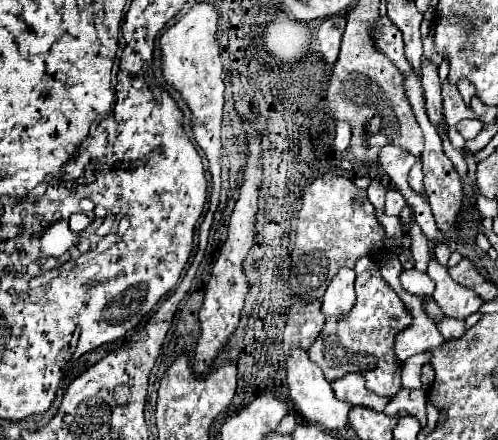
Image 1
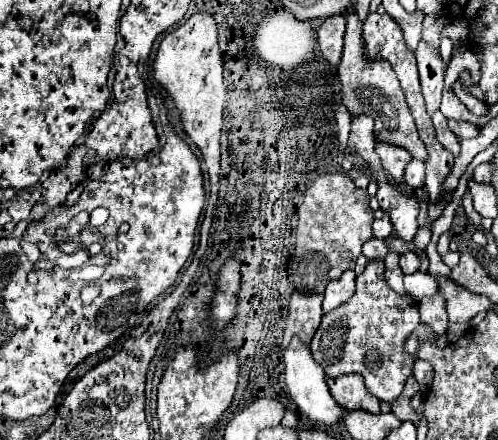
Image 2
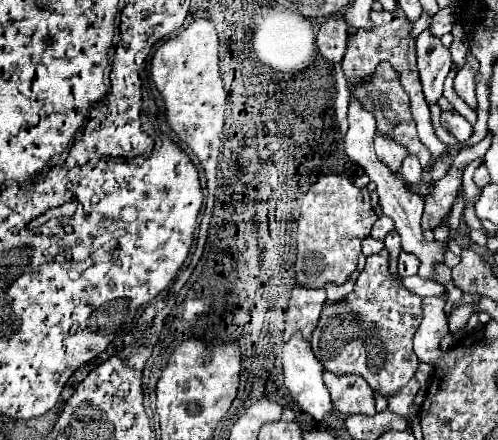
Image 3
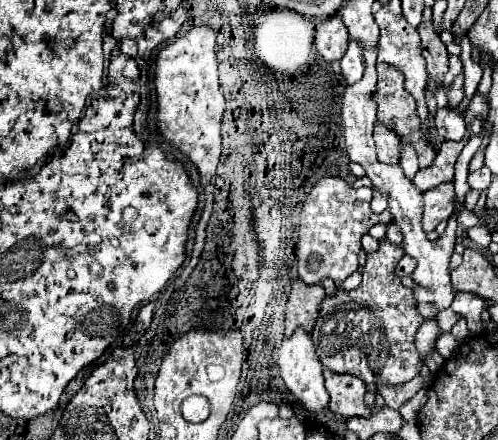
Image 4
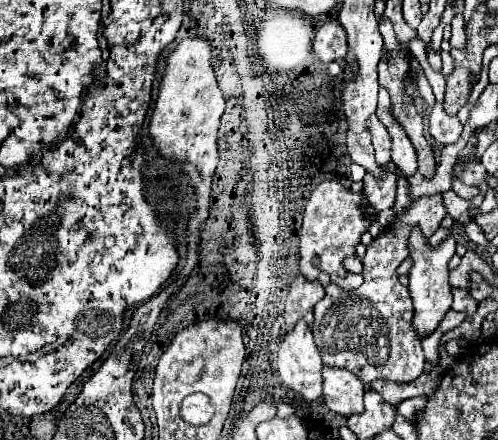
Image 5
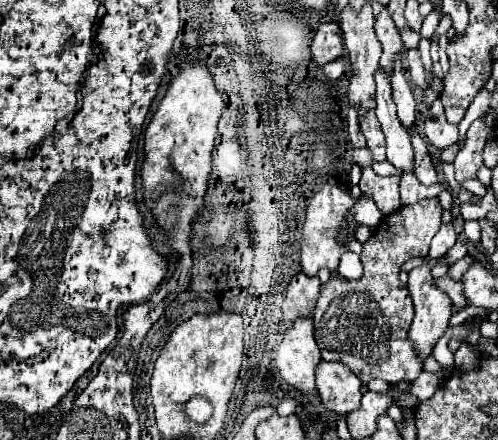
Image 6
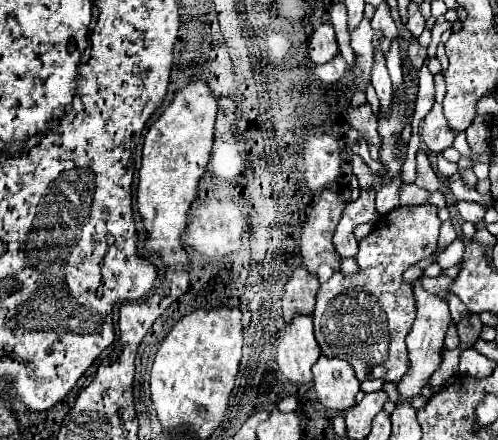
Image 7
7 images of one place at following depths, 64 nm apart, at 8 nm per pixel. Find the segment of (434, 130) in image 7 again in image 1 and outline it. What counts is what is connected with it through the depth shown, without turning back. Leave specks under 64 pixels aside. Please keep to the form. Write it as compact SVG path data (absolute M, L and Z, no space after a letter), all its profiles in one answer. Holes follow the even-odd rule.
M462 120L456 124L456 130L464 136L464 140L472 140L480 134L480 128L482 128L482 122L480 120Z

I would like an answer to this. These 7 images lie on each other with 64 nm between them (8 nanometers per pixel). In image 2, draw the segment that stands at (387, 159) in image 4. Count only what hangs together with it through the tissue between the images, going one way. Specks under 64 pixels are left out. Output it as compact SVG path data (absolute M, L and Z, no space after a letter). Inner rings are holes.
M376 144L376 154L380 156L380 162L384 164L384 170L392 176L392 180L396 184L404 184L404 168L408 166L408 160L412 160L412 156L404 148L392 144Z

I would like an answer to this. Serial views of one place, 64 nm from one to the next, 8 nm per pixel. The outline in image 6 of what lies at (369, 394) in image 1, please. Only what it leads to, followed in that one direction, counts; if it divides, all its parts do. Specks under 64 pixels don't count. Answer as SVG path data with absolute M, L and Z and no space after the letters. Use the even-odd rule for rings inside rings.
M320 362L316 370L316 384L322 404L336 414L350 414L360 408L362 382L348 366L340 362Z

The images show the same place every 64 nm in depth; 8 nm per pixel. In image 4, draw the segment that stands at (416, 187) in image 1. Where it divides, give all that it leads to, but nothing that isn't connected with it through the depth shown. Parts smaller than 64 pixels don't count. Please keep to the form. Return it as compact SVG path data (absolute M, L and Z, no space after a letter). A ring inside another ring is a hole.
M402 142L402 152L400 152L400 166L402 166L404 174L408 176L408 180L414 180L414 176L418 172L418 158L416 158L414 148L410 148L404 142Z

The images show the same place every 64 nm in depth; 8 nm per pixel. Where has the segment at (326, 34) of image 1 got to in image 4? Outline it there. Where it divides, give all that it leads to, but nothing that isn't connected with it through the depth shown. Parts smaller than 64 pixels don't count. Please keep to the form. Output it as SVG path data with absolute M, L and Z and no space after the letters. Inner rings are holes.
M332 16L318 28L314 44L326 62L336 62L344 56L348 46L348 30L344 28L340 16Z

